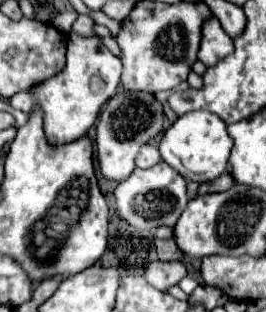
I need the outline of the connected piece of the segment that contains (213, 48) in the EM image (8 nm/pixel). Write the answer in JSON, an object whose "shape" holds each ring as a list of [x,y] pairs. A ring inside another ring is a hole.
{"shape":[[[216,17],[208,19],[202,27],[202,43],[200,43],[198,59],[206,67],[212,67],[214,63],[218,63],[220,59],[224,59],[226,55],[232,55],[232,53],[234,53],[234,43],[220,27],[220,21]]]}

